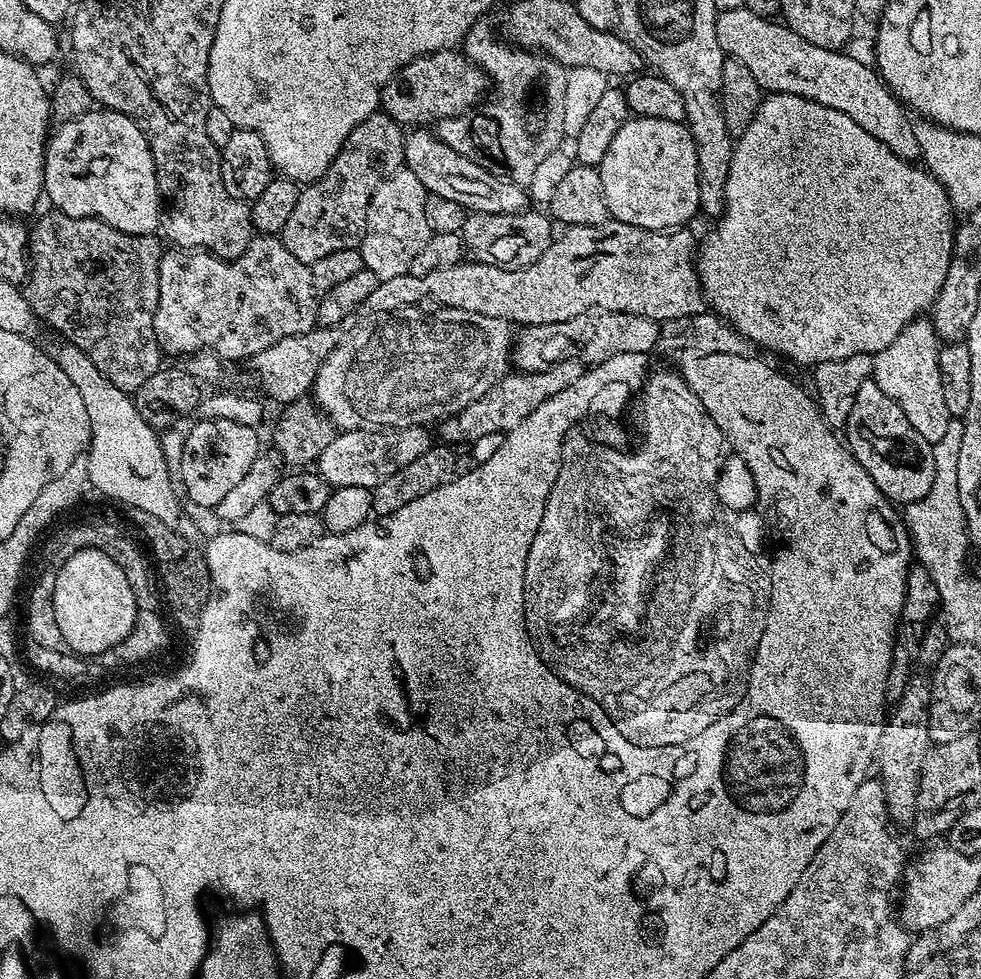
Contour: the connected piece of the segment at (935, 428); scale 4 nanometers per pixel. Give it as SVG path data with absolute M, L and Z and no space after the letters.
M917 318L904 327L902 334L898 334L886 350L875 353L872 361L871 379L875 380L882 394L894 398L894 402L902 406L902 414L906 414L910 426L928 446L934 446L950 431L950 417L942 399L942 378L938 374L940 349L931 319Z

